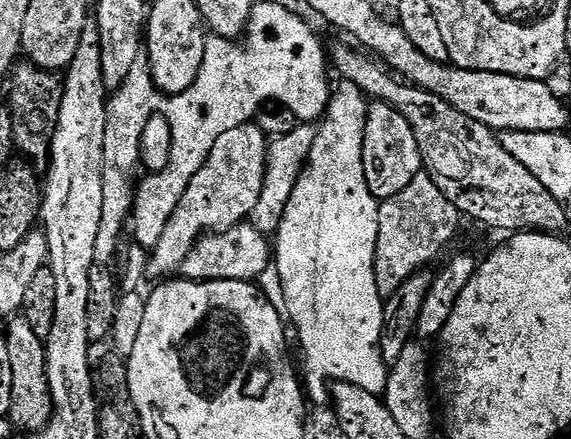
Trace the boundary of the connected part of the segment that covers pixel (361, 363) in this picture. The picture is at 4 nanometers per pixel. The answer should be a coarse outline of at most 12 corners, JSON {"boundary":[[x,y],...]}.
{"boundary":[[332,91],[275,235],[308,397],[384,395],[370,103]]}

